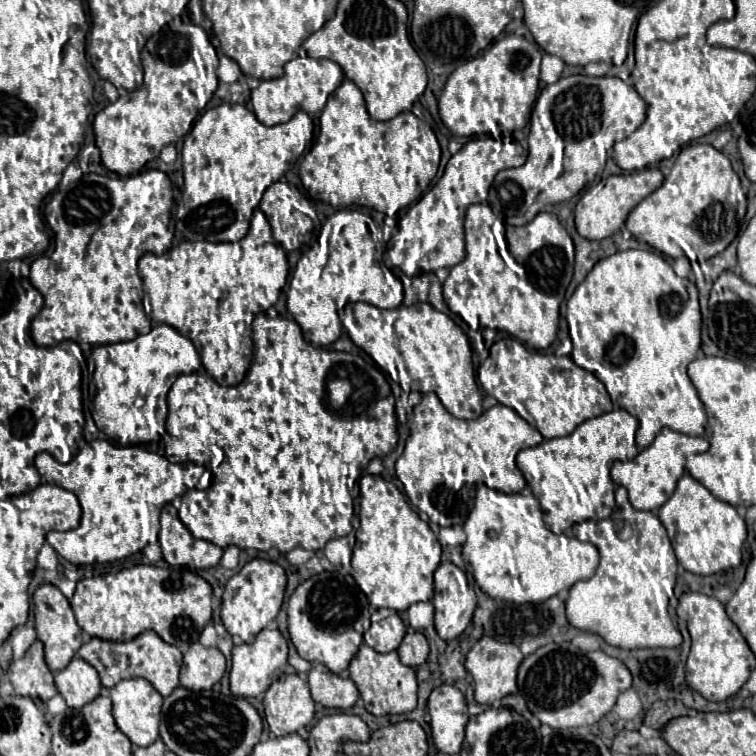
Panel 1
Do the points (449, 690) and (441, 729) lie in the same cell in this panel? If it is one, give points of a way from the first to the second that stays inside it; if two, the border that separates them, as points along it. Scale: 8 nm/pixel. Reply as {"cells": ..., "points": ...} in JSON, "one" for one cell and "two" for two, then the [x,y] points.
{"cells":"one","points":[[454,705]]}

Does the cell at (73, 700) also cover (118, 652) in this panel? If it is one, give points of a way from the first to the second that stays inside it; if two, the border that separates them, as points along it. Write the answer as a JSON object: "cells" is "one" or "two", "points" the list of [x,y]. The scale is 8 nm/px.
{"cells":"two","points":[[77,654],[98,671],[104,690]]}

